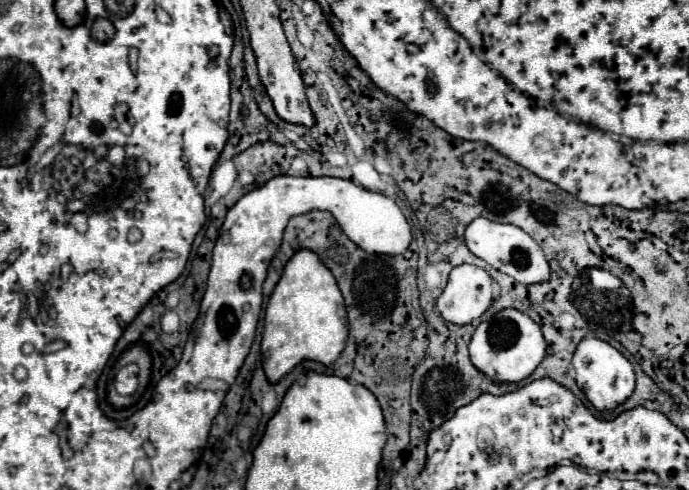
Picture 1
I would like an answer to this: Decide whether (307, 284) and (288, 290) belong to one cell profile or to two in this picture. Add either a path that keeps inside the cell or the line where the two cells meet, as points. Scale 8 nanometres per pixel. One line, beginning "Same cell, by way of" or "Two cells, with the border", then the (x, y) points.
Same cell, by way of (297, 286)

